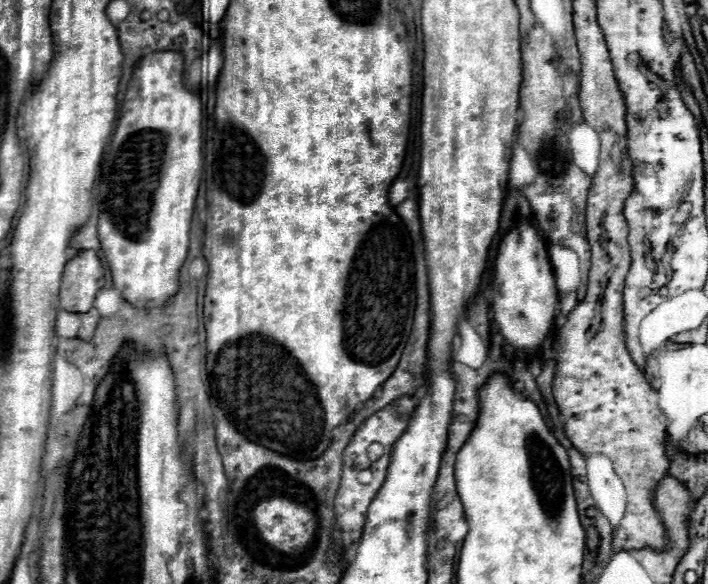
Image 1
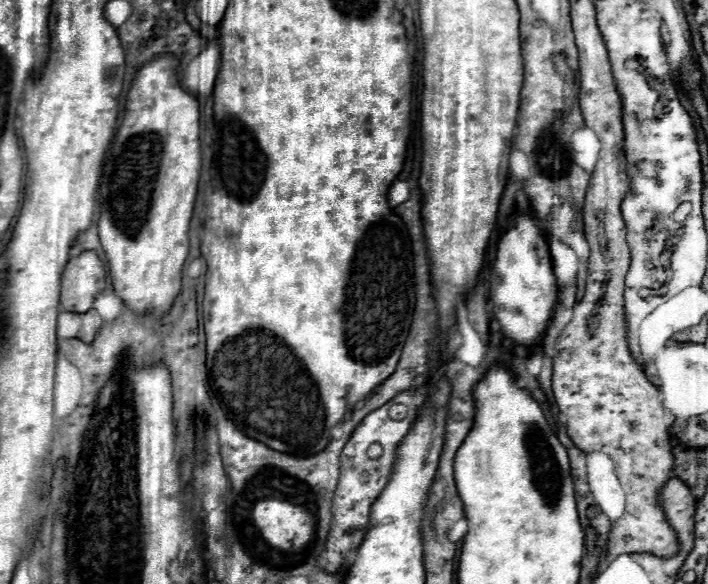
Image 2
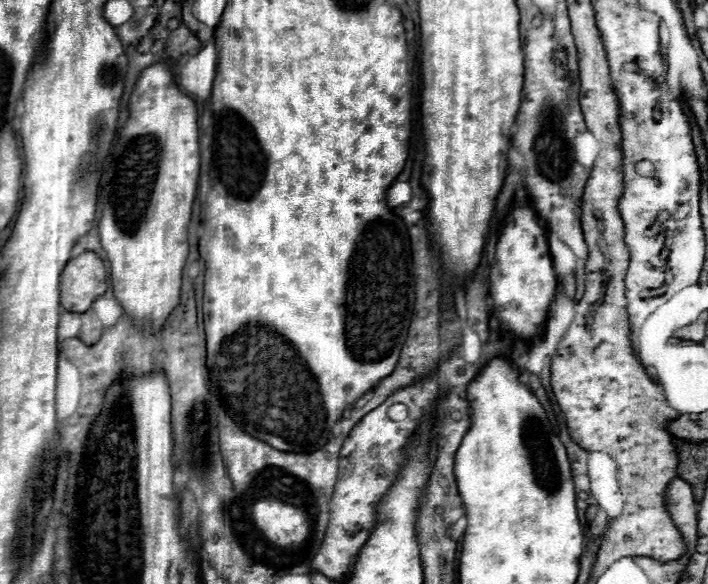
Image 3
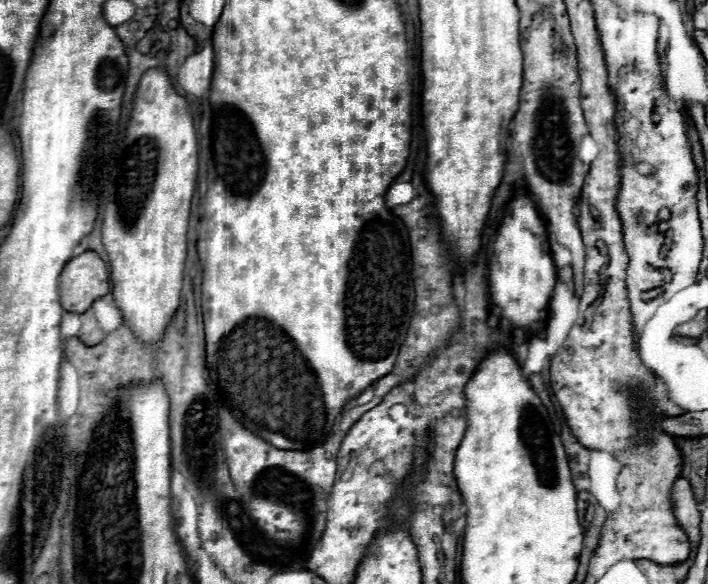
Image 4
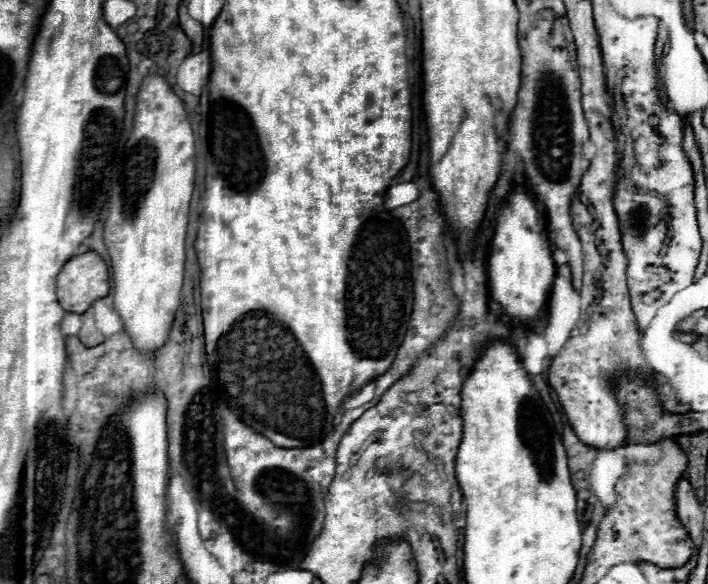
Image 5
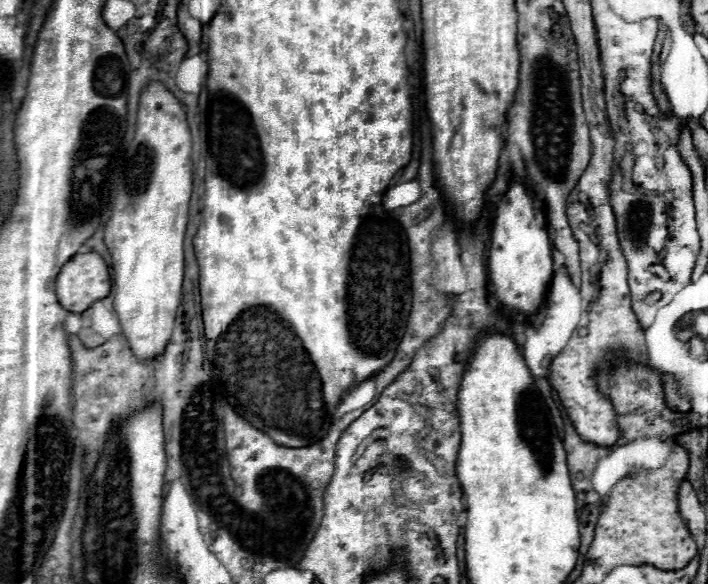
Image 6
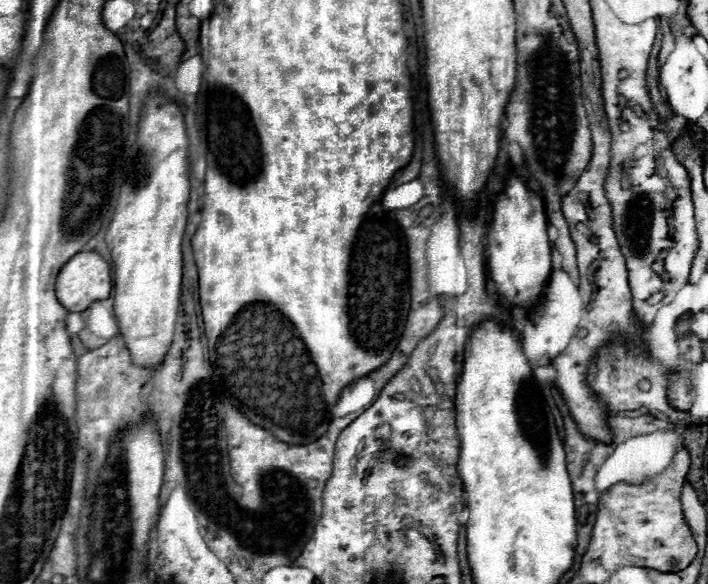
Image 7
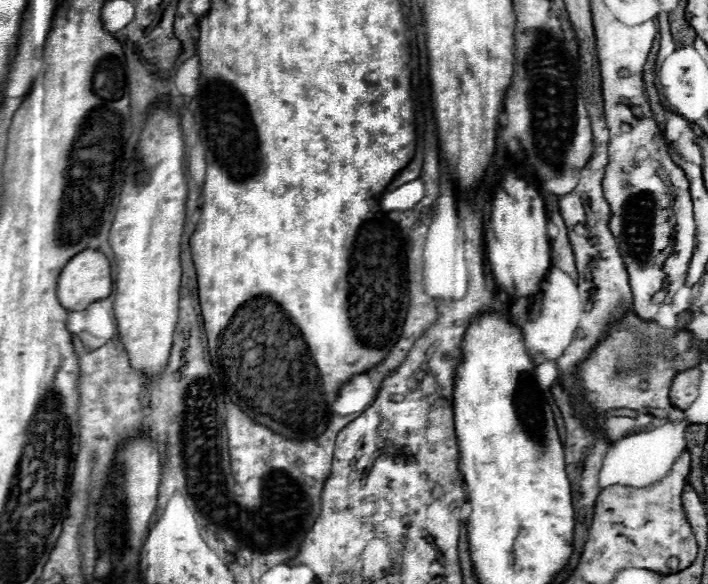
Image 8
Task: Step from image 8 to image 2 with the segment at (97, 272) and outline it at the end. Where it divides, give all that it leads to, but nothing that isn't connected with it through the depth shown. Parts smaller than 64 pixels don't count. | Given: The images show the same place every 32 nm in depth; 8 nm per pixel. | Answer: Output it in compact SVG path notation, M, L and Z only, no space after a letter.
M86 250L76 258L70 258L64 274L62 274L62 290L60 290L60 306L66 312L88 312L94 304L94 298L106 286L106 270L102 260L96 256L94 250Z

